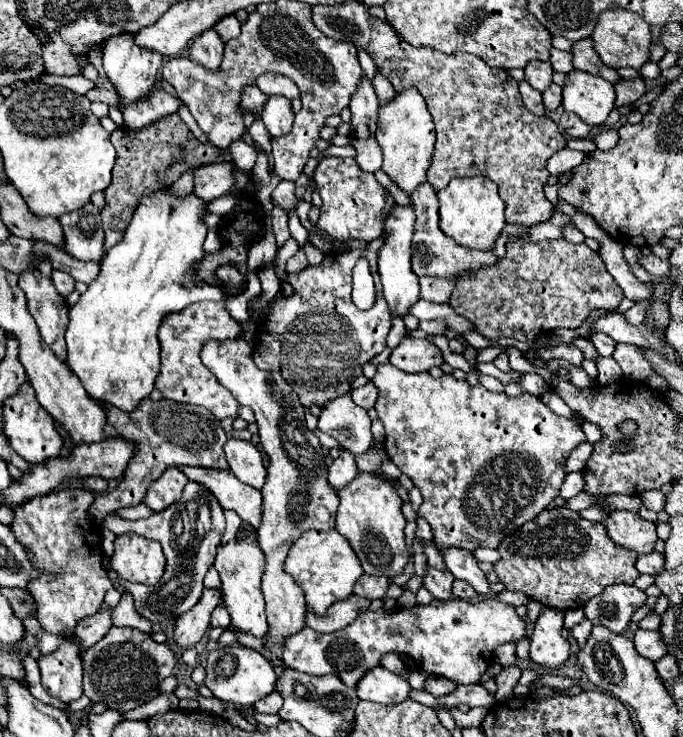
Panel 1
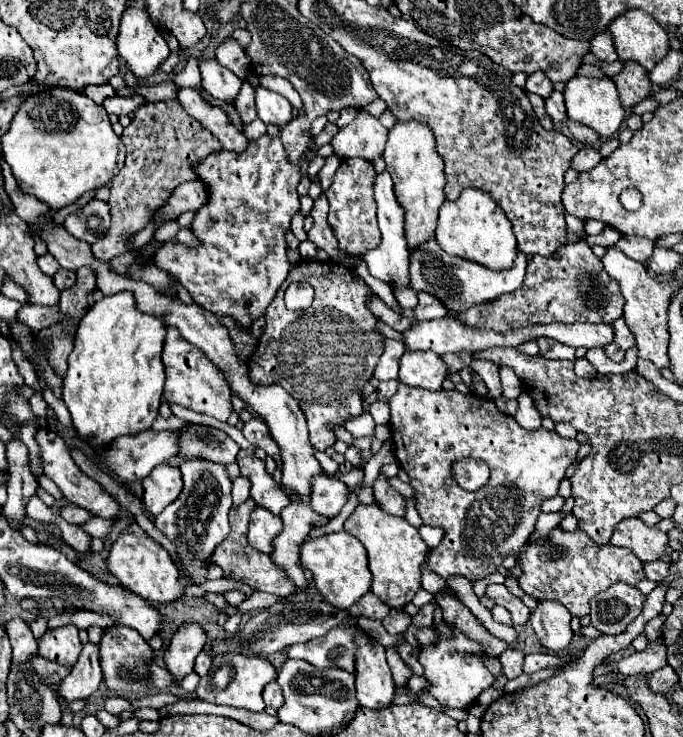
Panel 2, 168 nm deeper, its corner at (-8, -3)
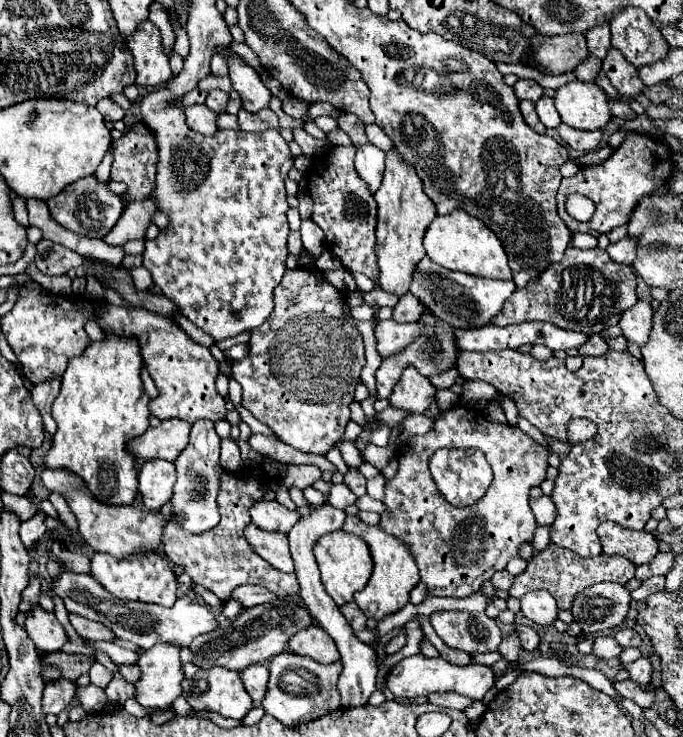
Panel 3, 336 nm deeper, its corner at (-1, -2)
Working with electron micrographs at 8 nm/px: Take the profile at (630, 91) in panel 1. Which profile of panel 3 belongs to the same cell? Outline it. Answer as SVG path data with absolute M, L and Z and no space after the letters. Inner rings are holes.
M609 49L607 57L603 59L603 71L607 73L611 85L621 93L621 97L631 99L635 95L639 95L643 91L643 83L639 79L639 71L635 65L629 65L629 61L625 61L625 57L621 55L621 51L617 49Z

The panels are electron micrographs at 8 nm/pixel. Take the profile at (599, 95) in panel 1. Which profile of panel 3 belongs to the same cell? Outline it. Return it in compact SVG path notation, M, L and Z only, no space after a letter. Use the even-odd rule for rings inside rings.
M571 81L557 89L555 107L563 123L583 129L597 131L605 129L611 121L607 93L597 83Z

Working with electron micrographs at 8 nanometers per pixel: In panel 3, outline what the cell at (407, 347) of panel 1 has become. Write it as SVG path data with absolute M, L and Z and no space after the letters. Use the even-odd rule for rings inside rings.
M407 365L405 373L401 375L399 383L395 385L389 401L395 407L403 407L411 413L423 413L429 403L433 401L437 389L431 385L431 381L421 375L415 365Z

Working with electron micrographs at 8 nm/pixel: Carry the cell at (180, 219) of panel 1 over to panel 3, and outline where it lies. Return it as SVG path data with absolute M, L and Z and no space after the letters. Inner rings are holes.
M103 331L101 341L91 341L85 353L69 359L61 377L61 393L53 403L57 433L53 447L43 457L45 467L77 473L103 503L129 505L137 493L135 461L125 451L125 443L149 427L149 397L141 381L143 367L135 337Z

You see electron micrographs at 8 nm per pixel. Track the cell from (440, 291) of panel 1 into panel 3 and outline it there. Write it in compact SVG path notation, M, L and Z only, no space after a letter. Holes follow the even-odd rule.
M405 293L405 297L399 299L399 303L393 307L393 319L397 323L409 323L409 321L417 321L423 317L425 313L425 305L413 297L411 293Z

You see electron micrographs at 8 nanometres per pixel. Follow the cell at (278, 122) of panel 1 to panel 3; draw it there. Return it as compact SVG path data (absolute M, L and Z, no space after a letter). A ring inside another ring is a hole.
M237 55L229 57L229 77L231 77L233 89L241 95L245 111L257 113L261 109L269 109L271 91L261 83L255 69L243 63Z

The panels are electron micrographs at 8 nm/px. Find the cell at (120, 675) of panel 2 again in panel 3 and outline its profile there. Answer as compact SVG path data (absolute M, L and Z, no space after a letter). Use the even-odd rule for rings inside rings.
M73 613L69 615L69 621L77 629L77 633L87 641L109 641L109 643L115 641L113 633L109 633L109 629L105 629L105 625L99 625L97 621L91 621Z

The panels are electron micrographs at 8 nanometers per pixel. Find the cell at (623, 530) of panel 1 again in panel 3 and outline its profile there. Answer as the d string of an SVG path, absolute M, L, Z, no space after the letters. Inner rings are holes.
M601 523L597 535L607 555L623 555L635 565L649 563L657 555L657 539L647 531L631 531L617 523Z

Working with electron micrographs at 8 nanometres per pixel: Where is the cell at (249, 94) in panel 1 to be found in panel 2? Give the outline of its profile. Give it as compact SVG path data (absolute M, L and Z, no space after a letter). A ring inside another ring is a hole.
M248 82L242 84L242 90L240 90L240 94L236 96L234 108L236 108L236 112L240 114L242 122L252 122L252 120L256 118L256 108L254 108L254 86L250 86Z

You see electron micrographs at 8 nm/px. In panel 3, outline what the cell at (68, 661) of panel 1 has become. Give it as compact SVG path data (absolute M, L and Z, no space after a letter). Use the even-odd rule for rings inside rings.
M39 605L27 613L25 631L39 651L61 651L61 647L67 643L63 625L53 613L43 611Z

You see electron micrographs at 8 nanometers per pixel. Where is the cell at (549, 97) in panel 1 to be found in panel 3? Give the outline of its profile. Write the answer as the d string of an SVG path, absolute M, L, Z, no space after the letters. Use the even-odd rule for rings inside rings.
M543 95L543 97L535 103L535 107L537 107L537 115L539 115L541 123L545 123L547 127L557 127L557 125L561 123L561 117L559 117L559 113L557 113L557 109L555 109L553 97Z

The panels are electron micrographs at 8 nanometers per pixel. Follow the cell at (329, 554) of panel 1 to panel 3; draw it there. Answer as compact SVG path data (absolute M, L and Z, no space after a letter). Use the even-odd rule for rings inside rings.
M345 531L327 533L325 537L317 539L313 553L315 553L317 565L319 565L319 571L321 571L323 587L339 607L347 601L353 601L353 595L357 591L361 591L371 577L371 569L373 569L371 553L369 553L367 543L361 541L357 535L349 535Z

